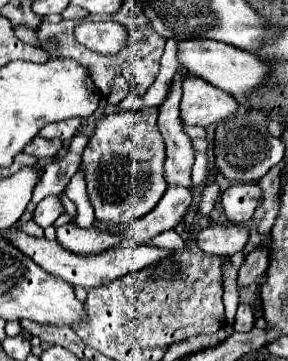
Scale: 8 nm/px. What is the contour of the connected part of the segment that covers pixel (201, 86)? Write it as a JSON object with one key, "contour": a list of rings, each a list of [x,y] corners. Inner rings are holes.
{"contour":[[[195,75],[185,77],[181,99],[181,119],[185,125],[217,125],[233,115],[237,107],[239,103],[229,93]]]}

